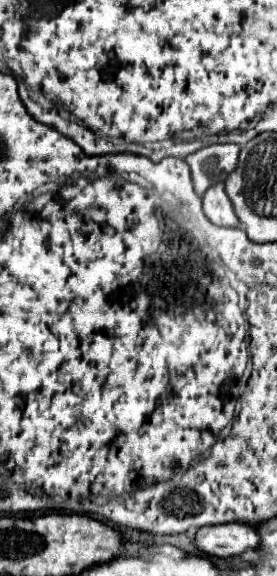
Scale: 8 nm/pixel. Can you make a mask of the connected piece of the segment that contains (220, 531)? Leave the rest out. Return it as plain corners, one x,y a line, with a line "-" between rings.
248,522
204,526
196,532
194,542
208,556
232,558
242,554
246,548
256,548
260,544
260,532
256,528
258,524
248,524

